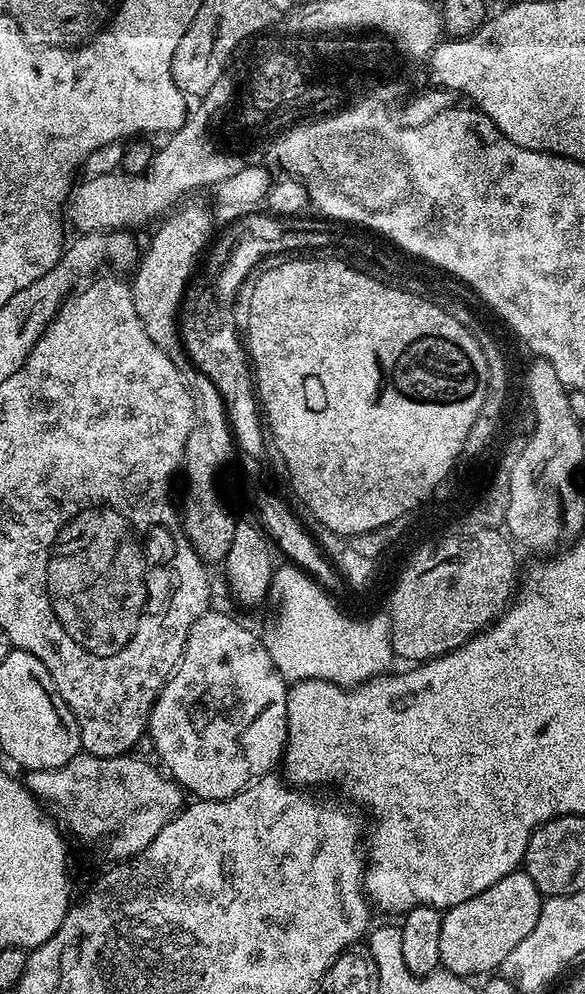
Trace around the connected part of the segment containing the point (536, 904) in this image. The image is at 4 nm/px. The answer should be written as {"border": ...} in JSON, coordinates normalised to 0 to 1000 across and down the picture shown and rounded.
{"border":[[[884,875],[865,879],[844,891],[824,895],[797,907],[764,914],[756,921],[756,944],[750,945],[752,968],[764,977],[795,984],[841,980],[863,969],[870,960],[920,932],[926,899],[903,878]]]}

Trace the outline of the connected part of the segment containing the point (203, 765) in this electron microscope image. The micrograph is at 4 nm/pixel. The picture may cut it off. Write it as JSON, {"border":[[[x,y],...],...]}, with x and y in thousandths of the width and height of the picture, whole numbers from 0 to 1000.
{"border":[[[368,614],[349,616],[332,626],[332,630],[318,644],[308,668],[270,698],[253,723],[251,739],[256,744],[260,740],[260,748],[267,752],[268,759],[274,760],[275,766],[272,765],[272,768],[284,774],[285,780],[292,781],[315,794],[316,798],[328,800],[330,797],[330,802],[335,805],[385,805],[400,799],[407,799],[415,793],[422,793],[426,789],[446,784],[453,779],[463,778],[470,769],[474,772],[480,768],[485,760],[485,748],[492,744],[492,737],[487,732],[491,693],[485,679],[468,670],[465,659],[460,658],[458,648],[453,645],[444,645],[421,629],[409,628],[400,621],[388,620],[383,616],[368,616]]]}

